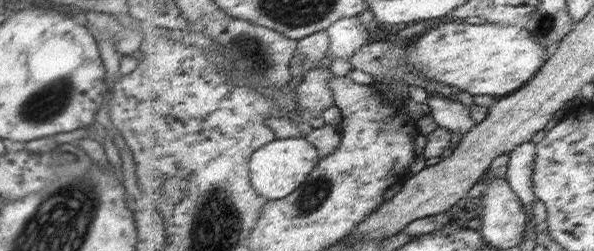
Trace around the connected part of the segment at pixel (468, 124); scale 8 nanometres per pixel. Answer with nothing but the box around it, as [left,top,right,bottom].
[428,93,478,135]

